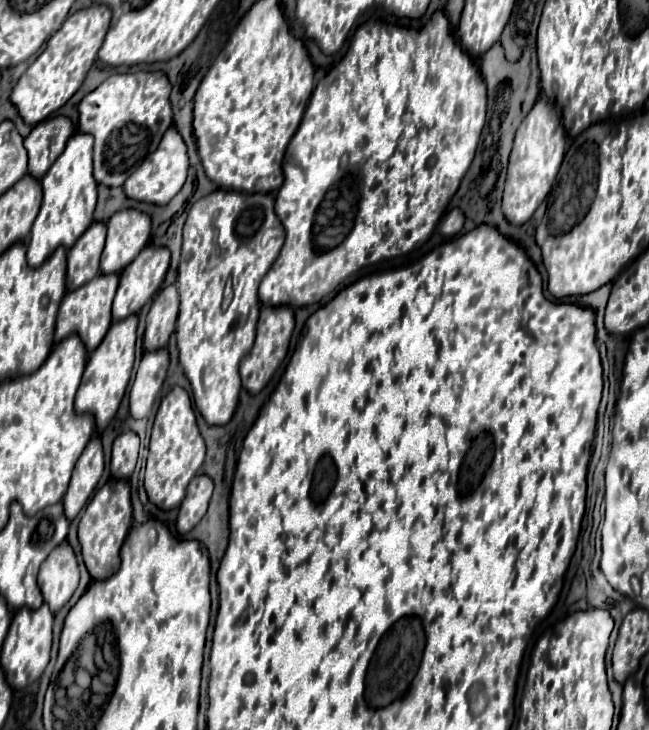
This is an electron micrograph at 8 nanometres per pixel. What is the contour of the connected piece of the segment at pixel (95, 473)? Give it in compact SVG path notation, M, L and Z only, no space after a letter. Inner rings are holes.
M94 434L90 444L86 446L86 450L82 452L76 468L74 468L74 476L70 480L66 496L62 500L64 514L68 520L74 520L78 516L78 512L86 506L88 498L92 496L92 492L98 486L102 472L104 472L102 444L100 444L100 438Z

